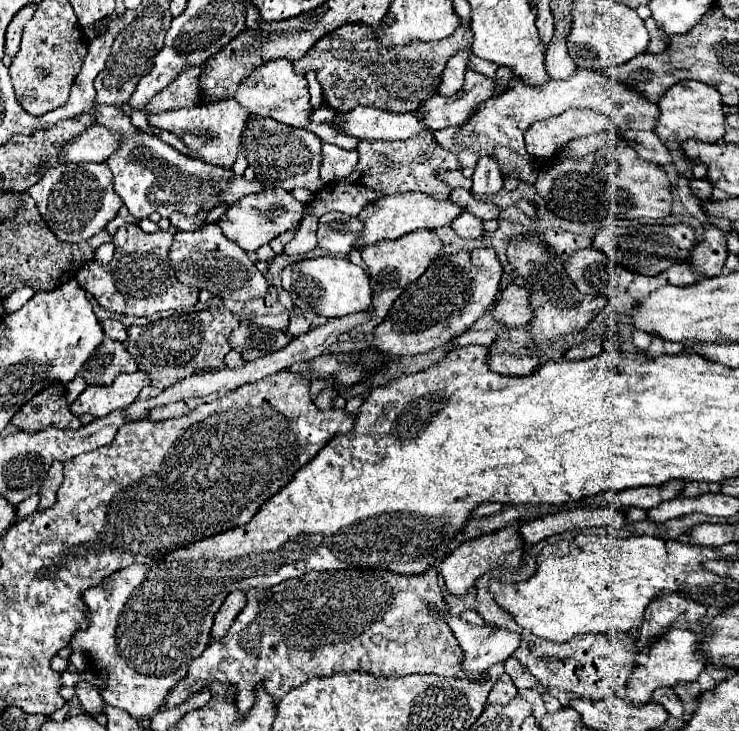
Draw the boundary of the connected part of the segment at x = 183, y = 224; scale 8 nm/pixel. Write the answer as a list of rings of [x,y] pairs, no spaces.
[[[201,208],[195,216],[187,216],[187,214],[183,214],[183,212],[173,212],[173,214],[169,216],[169,220],[171,224],[173,224],[175,228],[179,228],[179,230],[195,230],[195,228],[201,228],[201,226],[203,226],[207,214],[209,214],[207,208]]]

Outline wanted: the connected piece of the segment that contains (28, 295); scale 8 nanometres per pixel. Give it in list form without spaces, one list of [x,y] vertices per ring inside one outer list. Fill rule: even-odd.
[[[19,288],[19,290],[15,290],[15,292],[13,292],[13,294],[7,298],[5,306],[7,306],[7,310],[17,310],[19,306],[26,304],[27,300],[30,300],[34,294],[35,292],[32,288]]]

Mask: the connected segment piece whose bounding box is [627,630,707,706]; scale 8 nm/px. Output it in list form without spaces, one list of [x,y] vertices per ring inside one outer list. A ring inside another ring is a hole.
[[[669,630],[667,634],[655,638],[649,646],[649,664],[639,664],[633,668],[627,680],[627,698],[631,704],[641,706],[651,700],[651,694],[659,686],[673,686],[677,682],[695,682],[705,668],[707,660],[699,650],[695,650],[695,634],[691,630]]]

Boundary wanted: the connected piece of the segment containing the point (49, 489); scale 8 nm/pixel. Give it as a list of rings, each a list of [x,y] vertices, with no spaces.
[[[53,462],[51,464],[51,470],[47,472],[45,480],[41,482],[41,490],[39,490],[39,496],[41,496],[39,510],[55,504],[55,494],[59,490],[61,482],[63,482],[63,464],[61,462]]]

